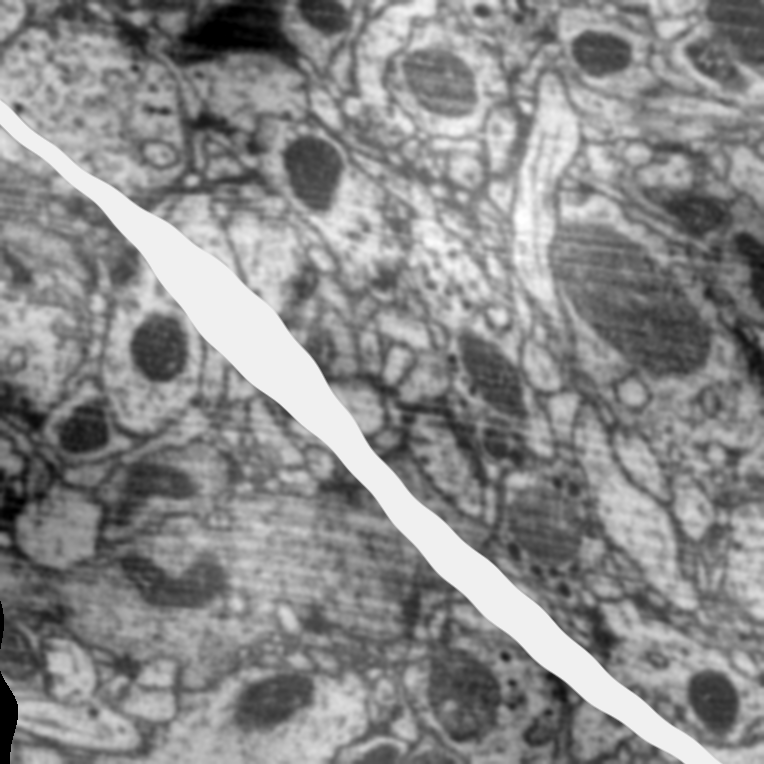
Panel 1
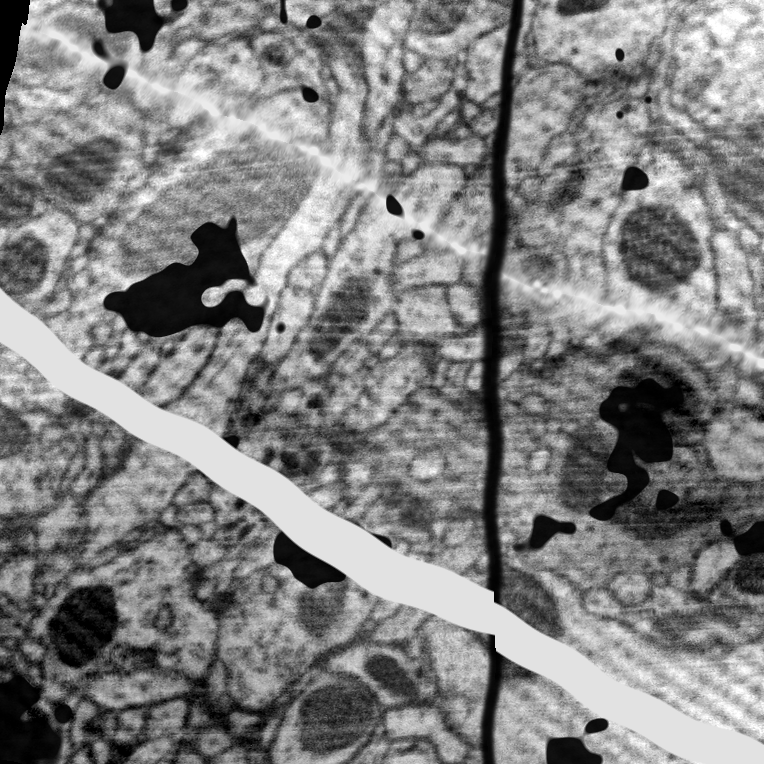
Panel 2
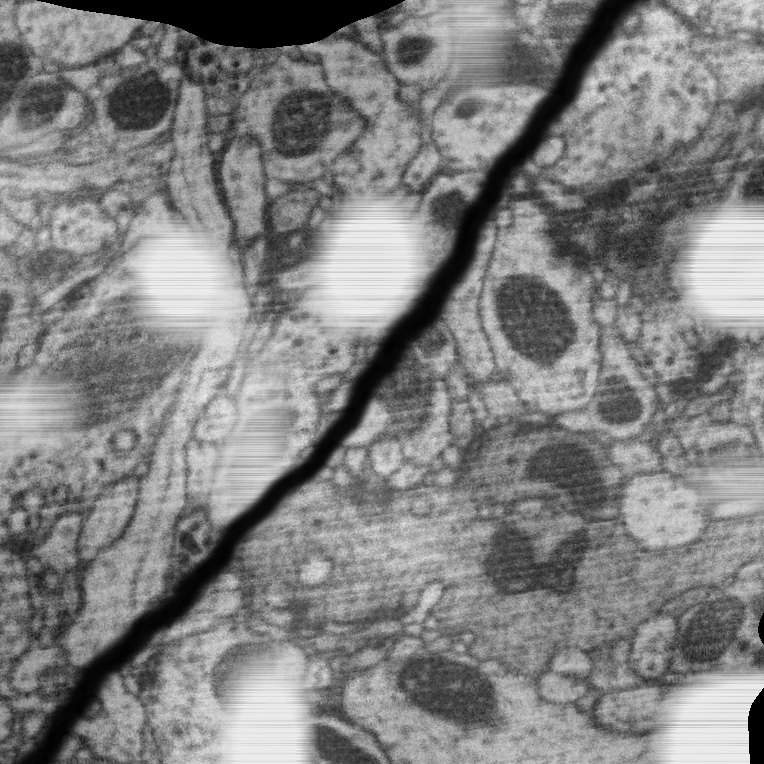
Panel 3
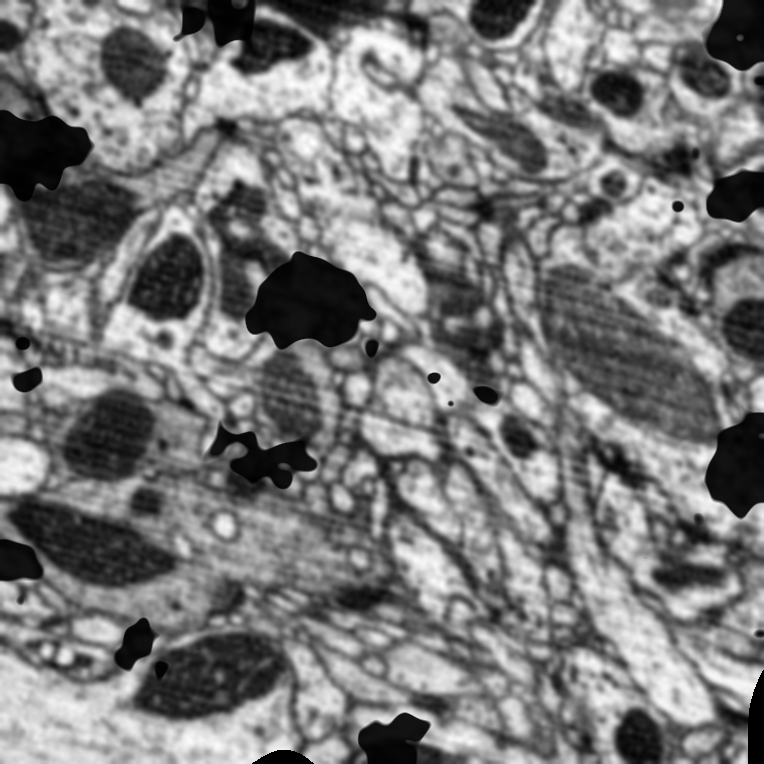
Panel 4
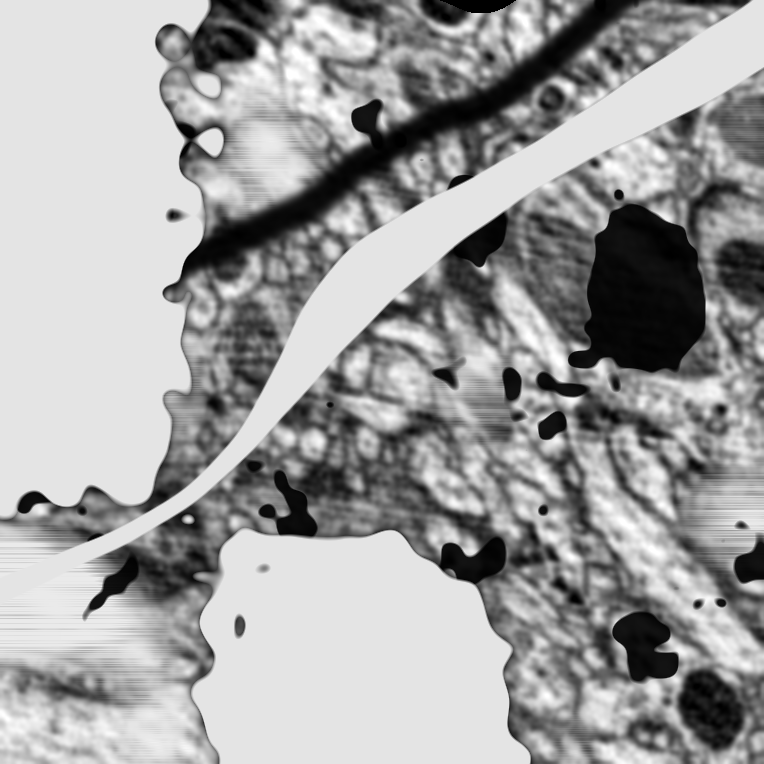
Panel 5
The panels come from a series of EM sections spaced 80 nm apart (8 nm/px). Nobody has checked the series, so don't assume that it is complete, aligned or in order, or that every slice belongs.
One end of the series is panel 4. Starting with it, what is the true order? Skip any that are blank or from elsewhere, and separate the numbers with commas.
4, 5, 2, 3, 1

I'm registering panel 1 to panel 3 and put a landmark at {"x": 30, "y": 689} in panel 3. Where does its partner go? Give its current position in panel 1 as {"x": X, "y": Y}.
{"x": 743, "y": 631}

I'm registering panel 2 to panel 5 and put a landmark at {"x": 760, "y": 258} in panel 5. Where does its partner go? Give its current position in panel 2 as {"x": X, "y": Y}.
{"x": 71, "y": 154}

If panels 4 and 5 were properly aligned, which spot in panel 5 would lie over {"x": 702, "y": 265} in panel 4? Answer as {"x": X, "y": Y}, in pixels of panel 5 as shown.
{"x": 686, "y": 210}

